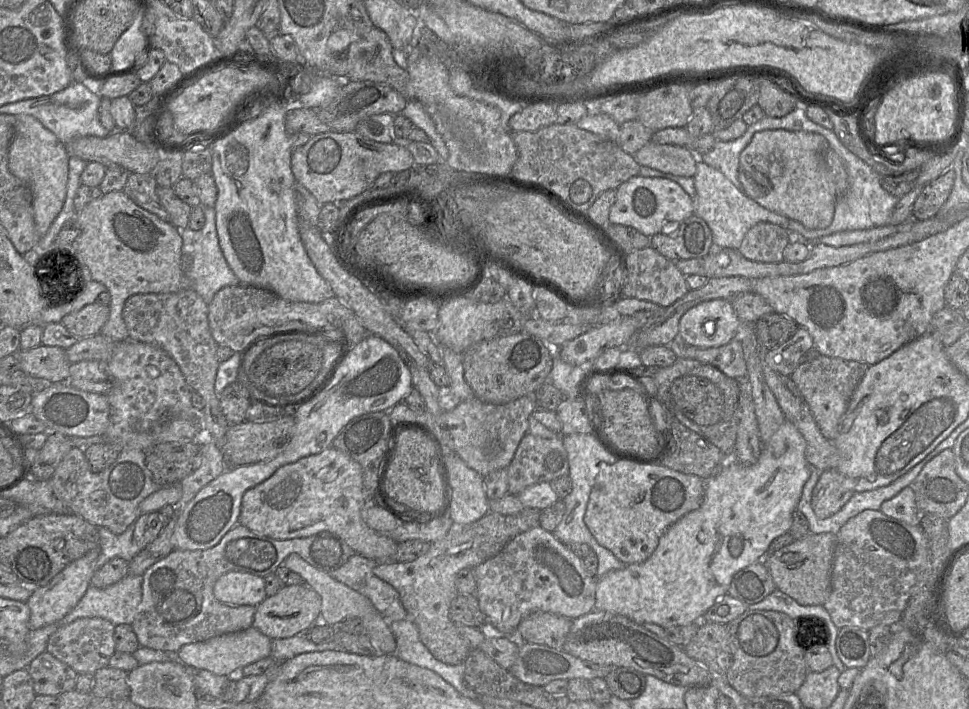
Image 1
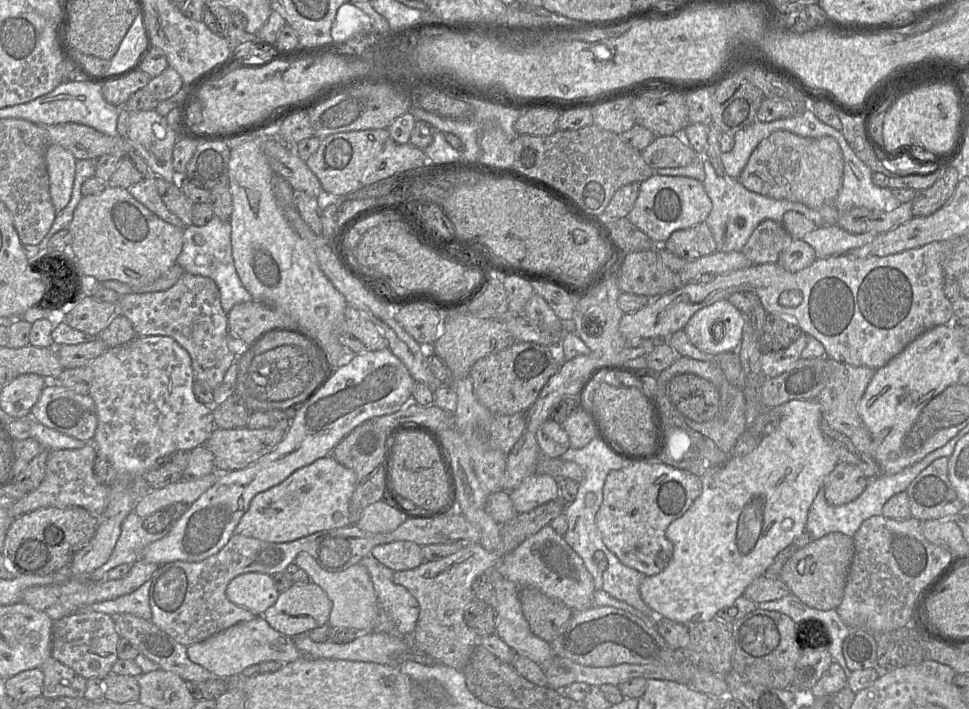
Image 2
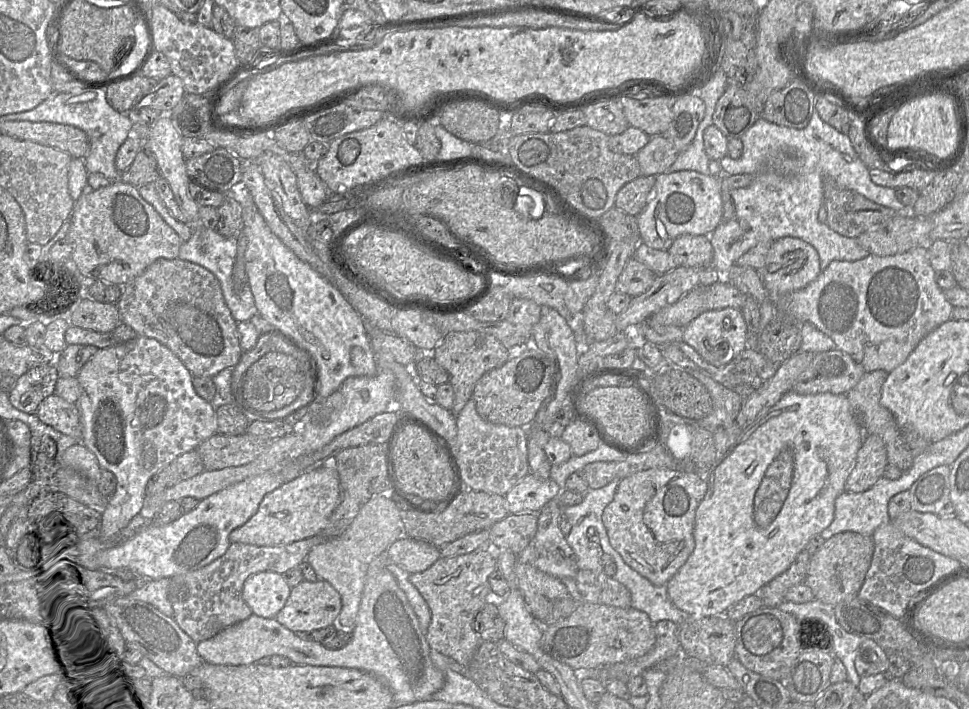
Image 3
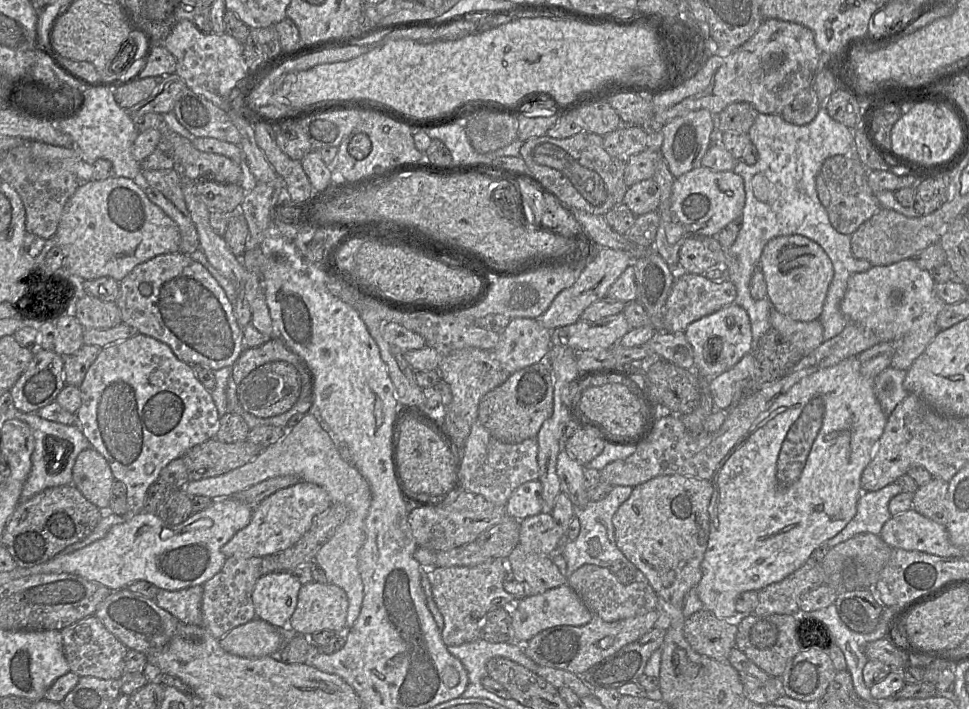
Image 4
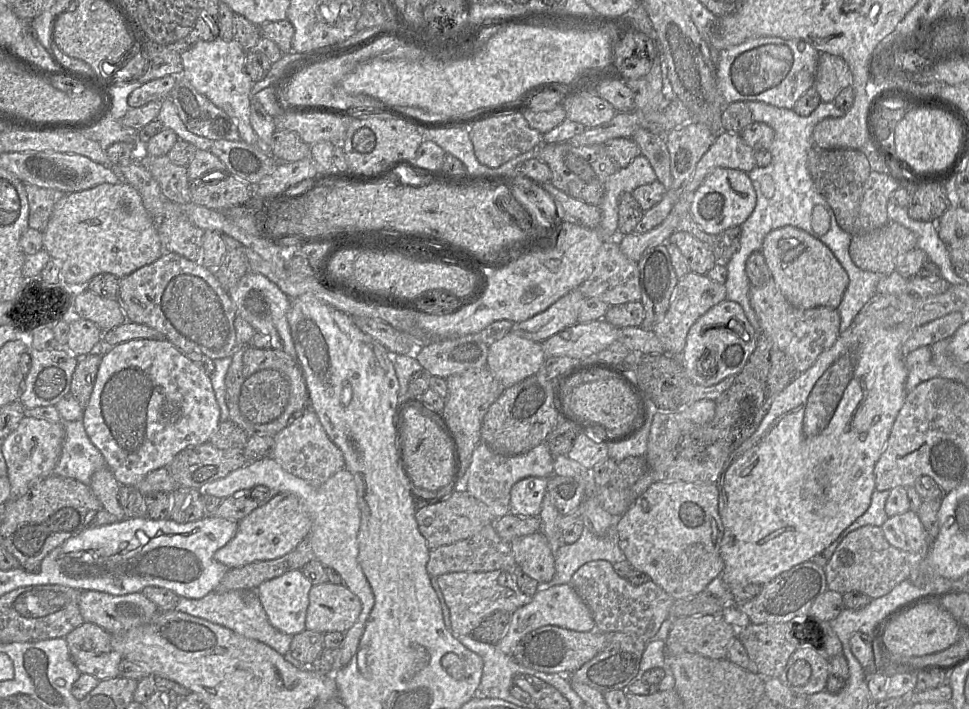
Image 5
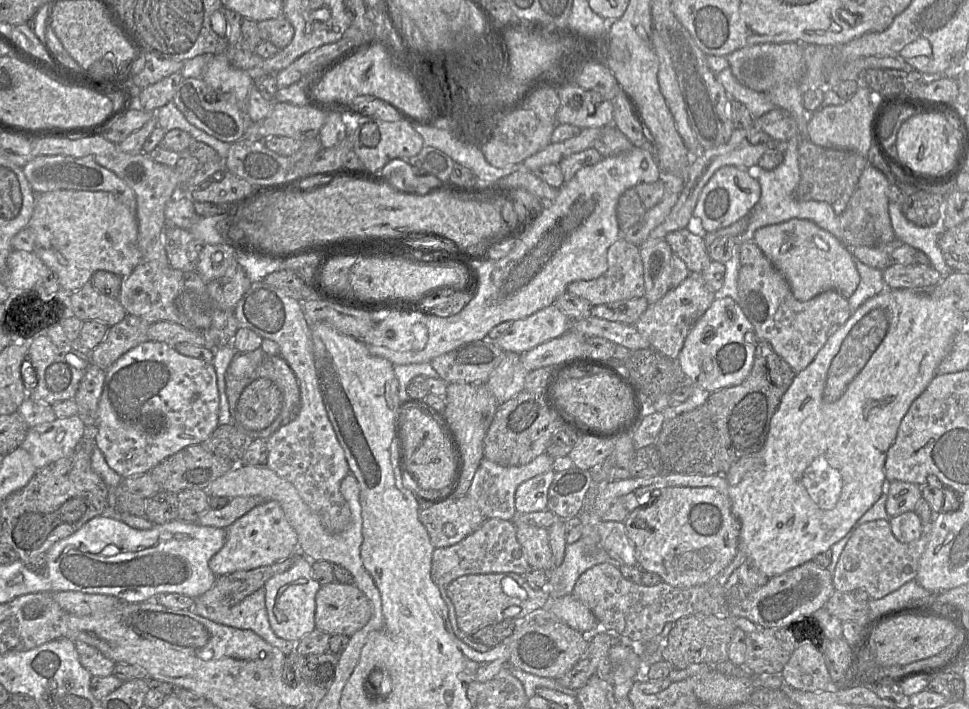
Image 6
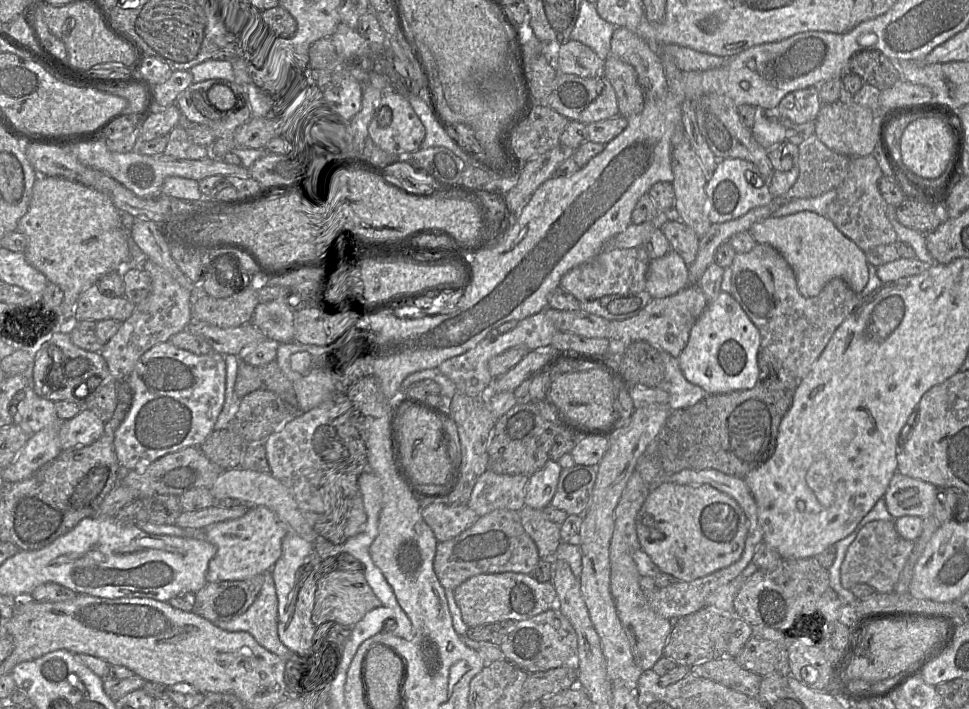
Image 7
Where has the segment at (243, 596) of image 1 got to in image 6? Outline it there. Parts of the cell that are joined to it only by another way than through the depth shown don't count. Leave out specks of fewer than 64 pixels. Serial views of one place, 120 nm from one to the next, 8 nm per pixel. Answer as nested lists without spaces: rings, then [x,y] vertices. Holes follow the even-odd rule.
[[[301,554],[294,555],[294,564],[288,570],[268,579],[264,589],[271,629],[279,638],[296,643],[315,630],[315,597],[321,585],[312,576],[311,560]]]

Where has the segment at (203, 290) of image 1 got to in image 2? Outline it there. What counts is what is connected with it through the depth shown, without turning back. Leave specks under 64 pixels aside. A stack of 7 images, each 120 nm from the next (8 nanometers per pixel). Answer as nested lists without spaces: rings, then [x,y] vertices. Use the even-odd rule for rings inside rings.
[[[214,216],[205,226],[194,224],[183,230],[183,248],[176,260],[185,272],[193,275],[200,275],[211,278],[218,286],[221,306],[228,313],[233,306],[253,300],[250,292],[243,286],[235,268],[232,257],[231,246],[231,225],[229,221],[223,221]],[[200,234],[204,238],[204,244],[198,246],[194,243],[193,237]]]

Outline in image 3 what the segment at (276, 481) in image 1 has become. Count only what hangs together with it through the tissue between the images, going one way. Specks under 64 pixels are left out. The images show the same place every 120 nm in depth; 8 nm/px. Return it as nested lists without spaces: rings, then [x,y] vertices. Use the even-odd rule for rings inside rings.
[[[333,459],[330,465],[304,473],[266,494],[257,512],[230,533],[230,543],[282,546],[316,536],[326,527],[340,500],[340,480]],[[403,536],[387,549],[389,561],[410,574],[423,572],[441,558],[439,548],[408,536]]]

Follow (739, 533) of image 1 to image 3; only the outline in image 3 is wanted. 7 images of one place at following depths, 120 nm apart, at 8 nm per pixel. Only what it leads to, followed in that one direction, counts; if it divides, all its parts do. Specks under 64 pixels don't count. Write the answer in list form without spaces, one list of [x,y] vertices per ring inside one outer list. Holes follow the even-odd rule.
[[[794,391],[785,394],[774,406],[760,413],[747,427],[742,435],[724,455],[718,455],[712,465],[707,479],[707,492],[700,502],[695,516],[695,548],[685,564],[666,584],[667,595],[680,610],[693,618],[724,616],[726,611],[743,598],[758,592],[763,586],[785,572],[805,549],[809,541],[820,535],[834,519],[835,501],[845,491],[846,480],[852,471],[858,452],[863,445],[865,432],[855,417],[845,394],[819,393],[803,395]]]

